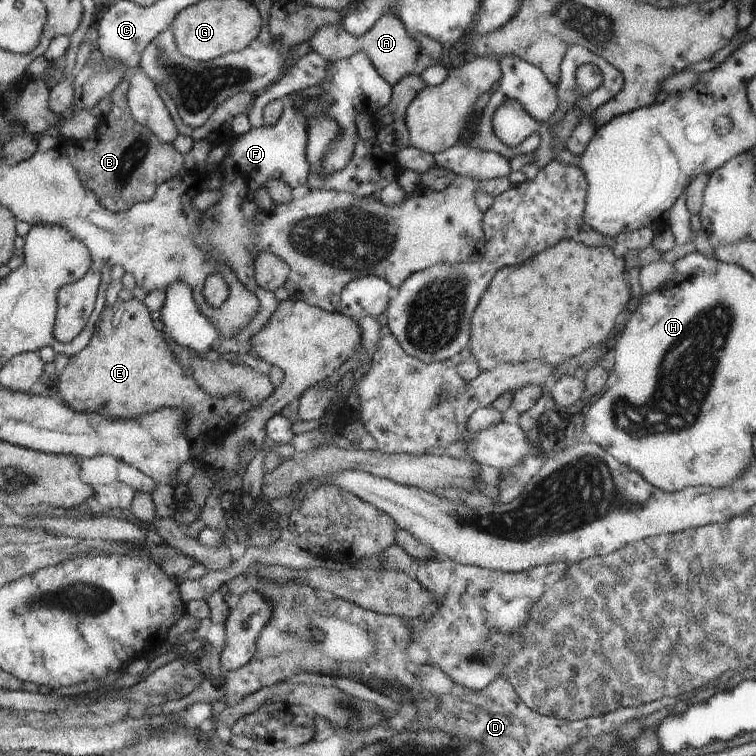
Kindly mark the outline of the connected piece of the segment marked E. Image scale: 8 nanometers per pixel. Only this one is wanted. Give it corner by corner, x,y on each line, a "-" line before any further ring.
137,298
129,301
119,299
112,306
106,305
89,344
76,356
69,357
66,368
58,377
60,396
64,398
65,405
73,411
98,413
104,417
122,420
138,418
164,408
182,410
186,418
186,438
190,440
192,453
201,461
203,451
212,444
218,444
230,432
236,418
244,413
248,406
238,396
226,398
208,396
202,388
198,388
193,377
186,374
186,370
174,358
174,354
168,350
168,343
152,322
150,311

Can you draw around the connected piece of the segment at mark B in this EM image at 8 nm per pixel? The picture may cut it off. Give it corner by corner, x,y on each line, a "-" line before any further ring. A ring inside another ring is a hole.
122,79
120,84
111,92
111,111
108,116
99,117
94,138
86,140
65,140
68,160
76,170
76,174
82,186
94,193
96,200
106,210
112,212
126,212
139,202
148,202
154,198
156,188
164,182
172,180
180,169
183,169
184,156
174,148
173,144
162,142
149,128
136,122
132,116
127,103
127,90
129,84
127,79

